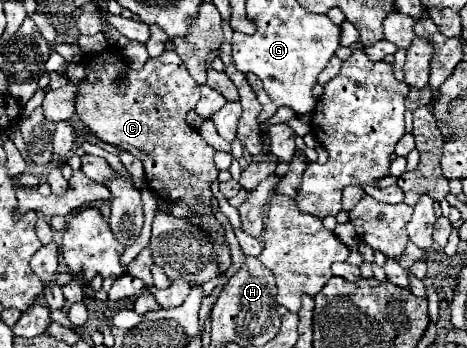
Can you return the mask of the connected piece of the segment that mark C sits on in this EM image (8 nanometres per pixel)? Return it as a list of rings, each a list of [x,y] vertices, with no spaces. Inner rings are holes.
[[[108,46],[104,52],[84,60],[82,64],[96,68],[98,82],[80,84],[76,98],[76,114],[80,120],[102,142],[122,148],[142,160],[148,186],[160,198],[182,200],[188,206],[188,220],[212,236],[212,242],[216,244],[216,264],[220,268],[218,274],[224,274],[232,266],[232,254],[226,244],[224,226],[216,220],[212,208],[210,184],[218,176],[214,166],[216,150],[208,146],[186,122],[186,114],[196,106],[200,90],[184,68],[180,56],[176,56],[172,50],[164,50],[164,54],[160,54],[156,60],[150,58],[142,70],[130,70],[118,46]],[[118,80],[126,80],[124,94],[118,94]]]

